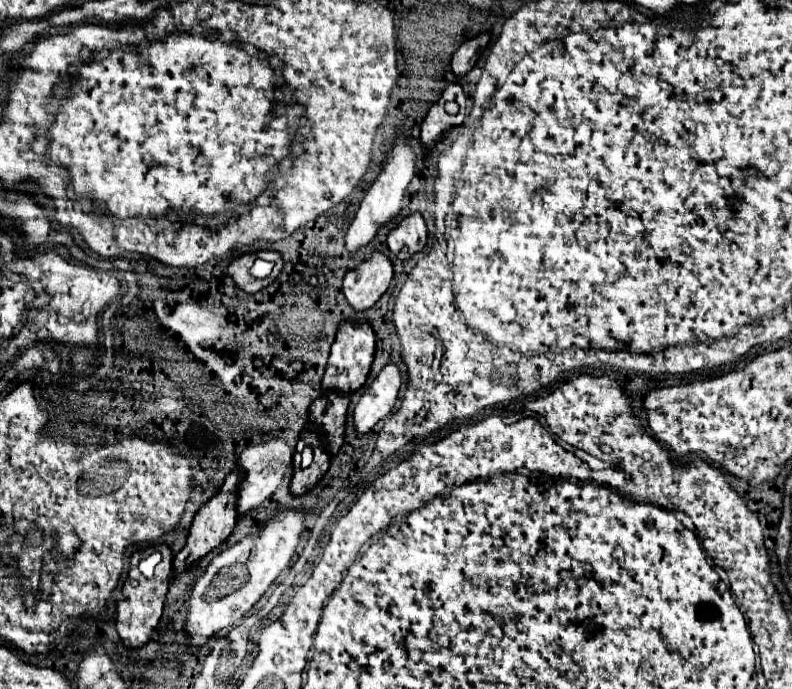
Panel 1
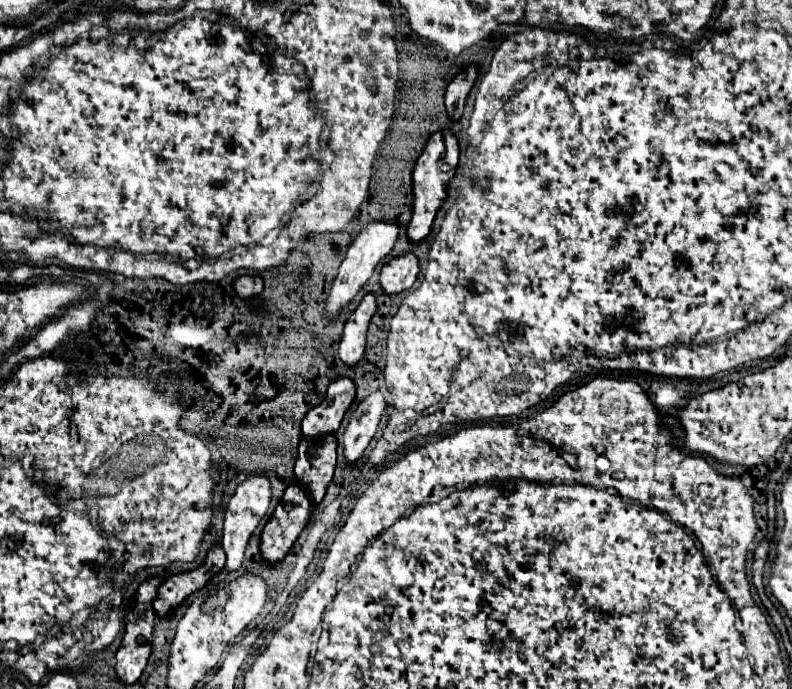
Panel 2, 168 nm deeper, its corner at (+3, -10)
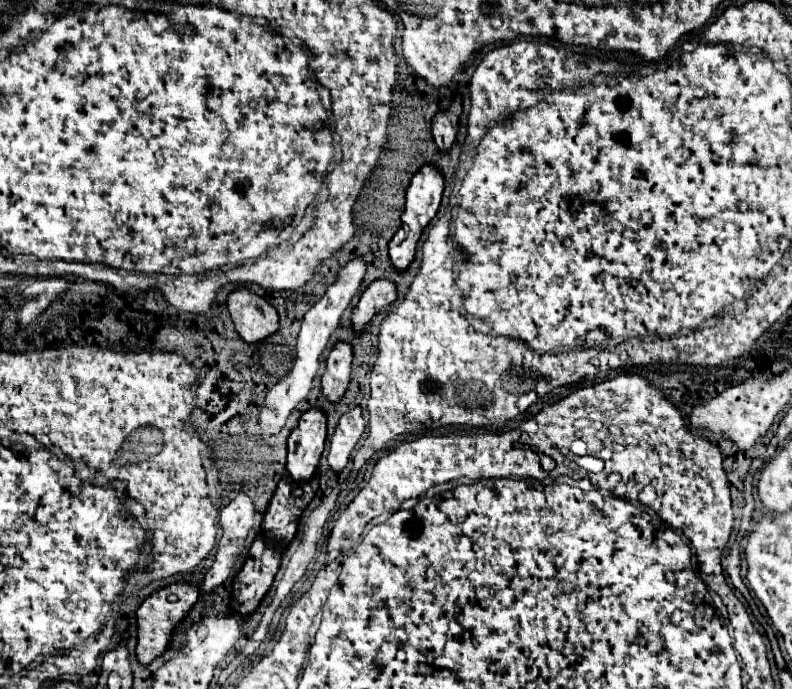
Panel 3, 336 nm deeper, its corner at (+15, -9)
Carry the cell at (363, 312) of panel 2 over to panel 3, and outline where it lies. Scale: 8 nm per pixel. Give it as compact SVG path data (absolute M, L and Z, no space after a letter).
M338 341L328 355L328 365L322 375L322 393L330 401L340 401L350 383L352 355L352 345L348 341Z

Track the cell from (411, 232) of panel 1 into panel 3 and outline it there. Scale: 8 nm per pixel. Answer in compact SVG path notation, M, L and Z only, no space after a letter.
M386 277L372 281L366 287L366 291L362 293L362 297L354 309L354 315L352 315L354 329L362 331L364 325L372 319L372 315L376 311L388 307L392 301L396 301L396 285Z

